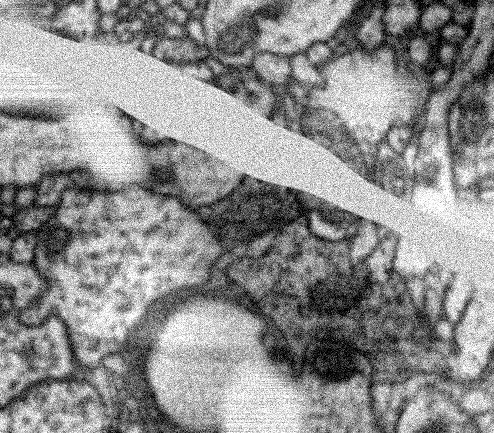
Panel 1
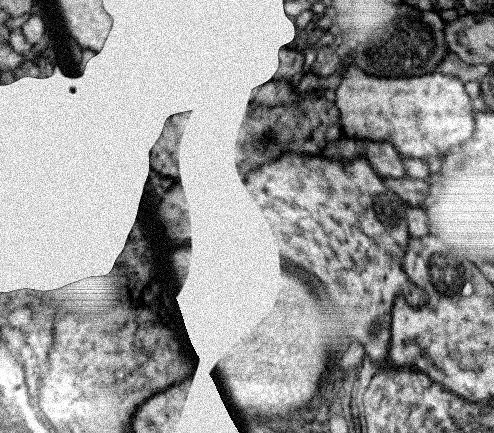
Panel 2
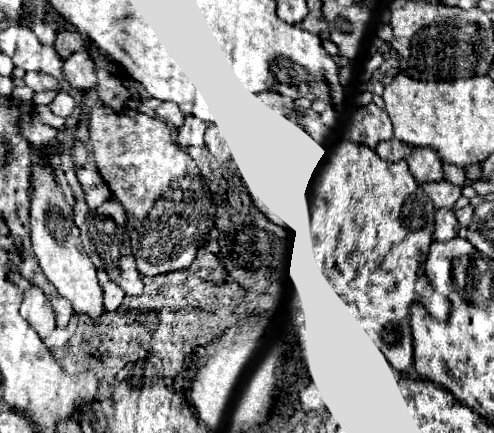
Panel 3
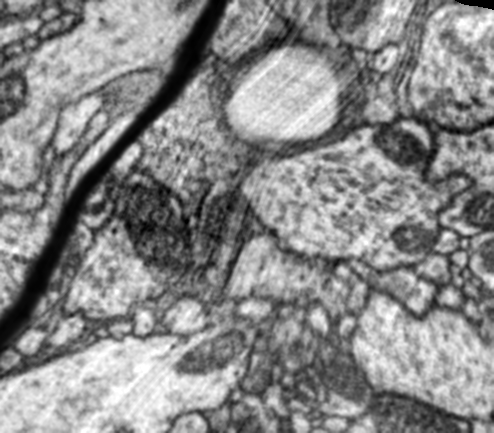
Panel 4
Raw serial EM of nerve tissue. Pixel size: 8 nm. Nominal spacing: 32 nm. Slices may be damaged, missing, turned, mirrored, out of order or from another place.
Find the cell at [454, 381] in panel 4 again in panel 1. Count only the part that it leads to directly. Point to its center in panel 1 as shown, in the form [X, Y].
[17, 152]

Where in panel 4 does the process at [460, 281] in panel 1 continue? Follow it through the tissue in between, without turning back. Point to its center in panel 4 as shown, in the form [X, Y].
[72, 122]

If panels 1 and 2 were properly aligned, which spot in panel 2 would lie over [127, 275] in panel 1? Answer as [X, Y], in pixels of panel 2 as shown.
[332, 249]

